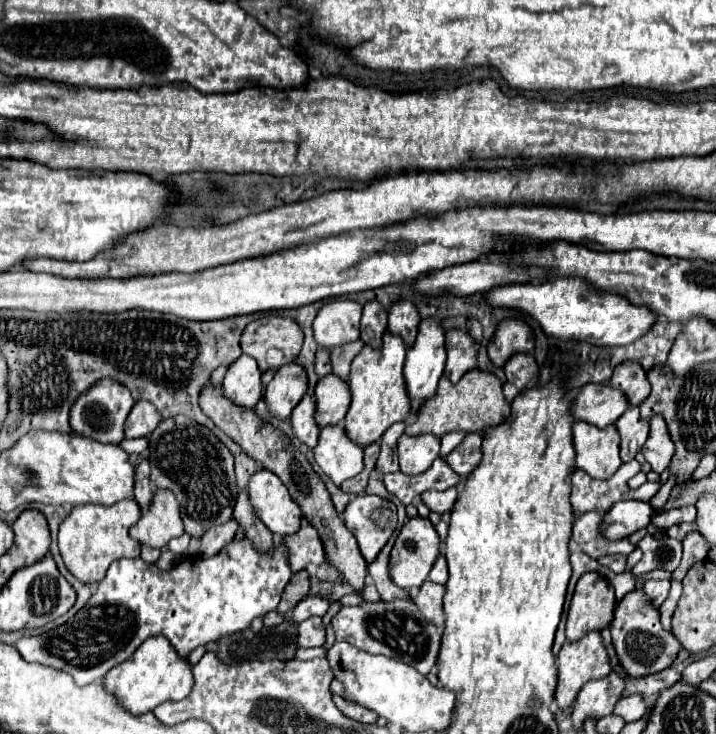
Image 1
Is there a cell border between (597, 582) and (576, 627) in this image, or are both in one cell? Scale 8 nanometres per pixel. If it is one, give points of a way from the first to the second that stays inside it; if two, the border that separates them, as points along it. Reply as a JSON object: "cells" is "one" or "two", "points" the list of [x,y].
{"cells":"one","points":[[593,606]]}

